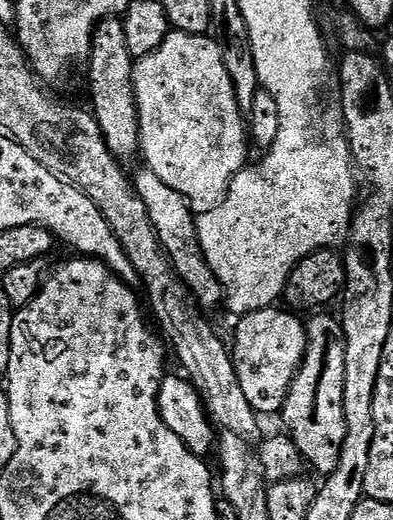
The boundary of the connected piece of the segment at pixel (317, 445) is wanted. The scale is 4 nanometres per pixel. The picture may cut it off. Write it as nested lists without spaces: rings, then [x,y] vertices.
[[[314,314],[305,321],[306,357],[284,402],[280,419],[285,435],[300,450],[303,461],[325,478],[336,470],[346,437],[344,422],[344,350],[346,339],[341,323],[330,314]]]

